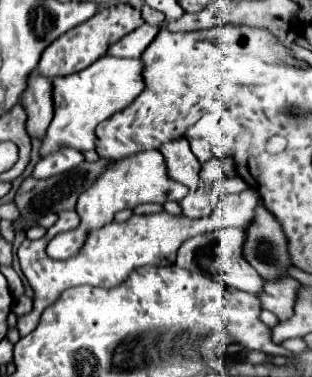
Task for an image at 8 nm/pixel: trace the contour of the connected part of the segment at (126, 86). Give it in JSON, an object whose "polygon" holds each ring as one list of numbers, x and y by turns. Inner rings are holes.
{"polygon":[[110,54,98,58,92,66,54,80,54,120,48,126,44,136,40,156,56,152,62,144,72,146,80,152,96,148,96,126,110,118,112,114,124,110,134,96,144,90,142,78,142,60,128,60,128,58,114,58]]}

